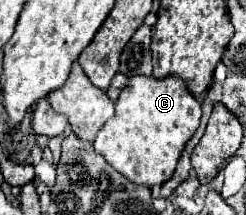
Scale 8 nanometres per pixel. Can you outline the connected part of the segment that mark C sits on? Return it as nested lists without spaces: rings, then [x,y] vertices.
[[[134,75],[130,77],[128,85],[122,89],[118,101],[116,101],[116,113],[110,117],[104,127],[98,131],[94,139],[94,149],[104,155],[104,159],[122,175],[126,175],[136,185],[158,185],[172,177],[178,157],[188,143],[188,139],[194,135],[200,123],[200,101],[188,91],[184,79],[178,77],[146,77],[146,75]]]

